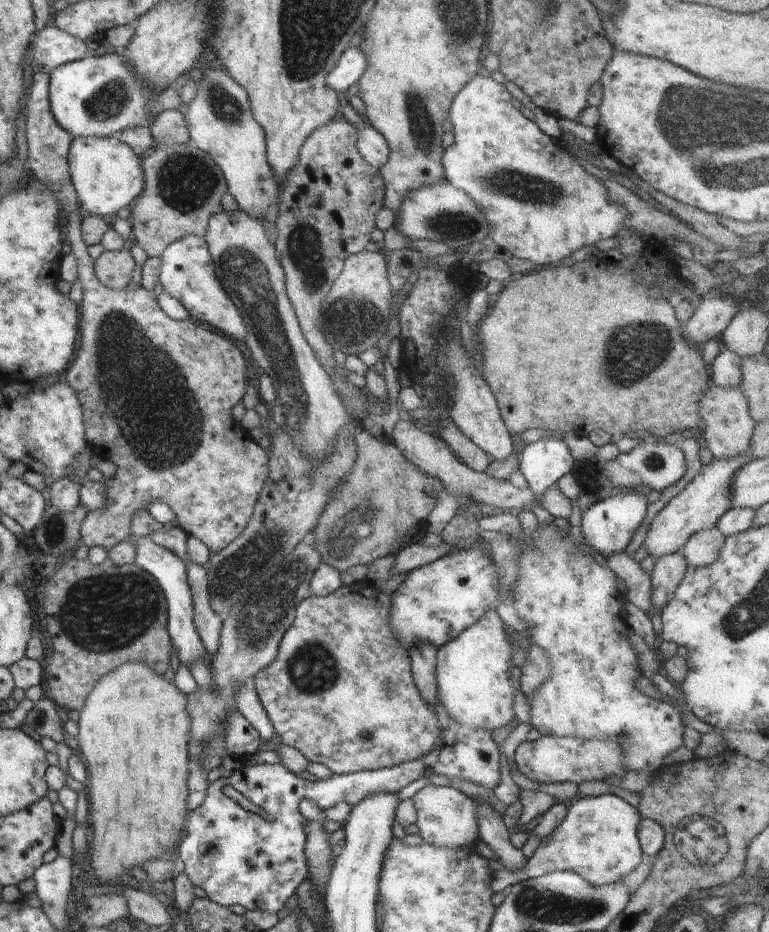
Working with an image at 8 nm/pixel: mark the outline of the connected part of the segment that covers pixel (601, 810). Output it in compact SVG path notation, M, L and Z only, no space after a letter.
M614 794L579 796L567 804L564 821L550 835L542 838L522 870L508 871L503 867L494 871L489 884L493 893L522 880L543 877L556 871L576 873L595 887L620 883L632 874L643 857L637 837L637 824L642 816L637 809Z

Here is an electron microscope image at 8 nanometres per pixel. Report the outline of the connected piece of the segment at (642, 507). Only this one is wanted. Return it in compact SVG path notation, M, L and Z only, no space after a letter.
M632 490L628 494L618 494L610 496L605 500L592 503L582 514L582 534L583 540L577 538L577 541L588 550L596 550L598 554L604 557L619 555L625 552L626 546L640 528L640 524L645 520L647 506L653 496L645 497L644 494Z

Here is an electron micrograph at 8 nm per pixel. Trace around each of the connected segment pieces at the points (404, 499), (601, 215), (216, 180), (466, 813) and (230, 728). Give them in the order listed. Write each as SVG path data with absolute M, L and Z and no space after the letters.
M362 430L355 434L354 442L357 448L355 467L333 489L329 503L319 516L317 528L312 532L313 547L321 554L321 562L340 572L356 565L368 565L376 558L388 554L397 554L399 543L408 530L413 526L426 526L427 518L443 491L443 484L438 479L425 475L420 468L417 469L394 444L392 438L378 439Z
M477 74L460 90L452 101L449 112L449 120L450 124L452 124L451 132L454 132L454 144L443 150L441 158L443 179L452 186L459 188L462 192L465 192L484 213L490 227L488 236L496 244L499 251L510 252L516 258L530 260L537 266L555 266L560 264L563 258L566 258L583 246L595 246L594 243L596 241L612 238L625 222L628 224L627 212L620 203L612 202L609 199L607 190L601 183L602 181L593 177L556 138L546 135L533 120L528 119L523 113L518 111L511 103L512 98L512 95L503 84L497 83L492 77L484 76L483 78L480 74Z
M192 142L169 147L154 144L152 152L145 154L143 167L145 168L146 190L131 209L129 217L133 226L132 241L138 244L148 257L160 257L164 249L178 239L188 235L204 237L211 216L224 211L221 203L222 196L228 192L229 186L221 168Z
M426 783L411 799L414 801L417 814L415 823L424 844L437 847L468 847L480 841L477 804L461 791L453 787Z
M229 713L227 717L227 729L225 745L229 754L234 758L246 760L250 754L260 748L259 732L244 718L236 713Z

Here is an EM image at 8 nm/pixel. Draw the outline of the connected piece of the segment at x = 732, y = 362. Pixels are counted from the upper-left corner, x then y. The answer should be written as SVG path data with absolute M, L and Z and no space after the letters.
M722 348L712 363L712 380L716 387L738 389L741 385L741 359L735 352Z

